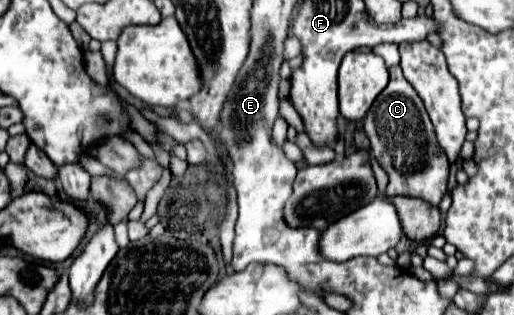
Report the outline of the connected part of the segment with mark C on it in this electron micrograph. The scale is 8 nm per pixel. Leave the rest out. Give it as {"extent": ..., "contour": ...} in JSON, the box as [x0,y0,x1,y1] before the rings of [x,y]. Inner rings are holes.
{"extent":[364,66,450,206],"contour":[[[400,66],[390,68],[390,82],[374,100],[364,118],[364,132],[370,138],[370,152],[376,156],[384,172],[388,174],[388,186],[384,196],[414,196],[438,206],[448,184],[450,162],[436,140],[430,116],[412,86],[404,80]]]}

